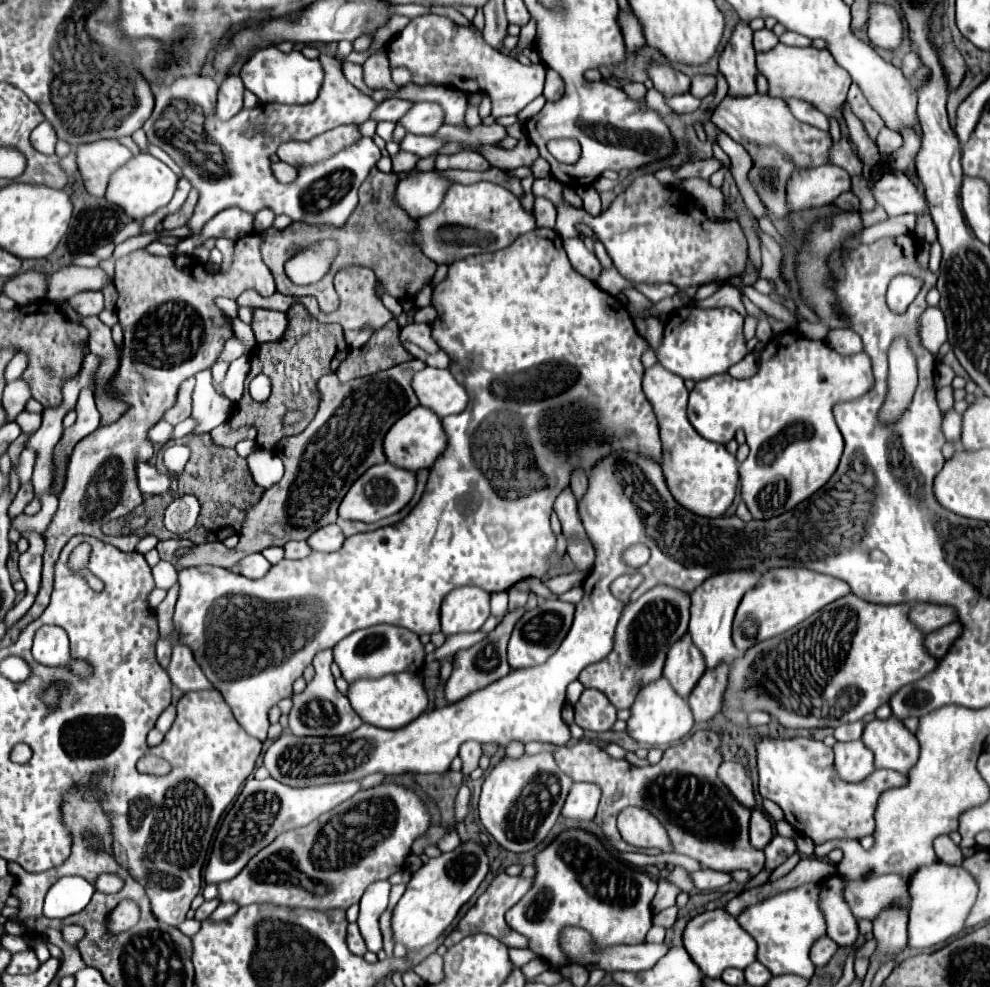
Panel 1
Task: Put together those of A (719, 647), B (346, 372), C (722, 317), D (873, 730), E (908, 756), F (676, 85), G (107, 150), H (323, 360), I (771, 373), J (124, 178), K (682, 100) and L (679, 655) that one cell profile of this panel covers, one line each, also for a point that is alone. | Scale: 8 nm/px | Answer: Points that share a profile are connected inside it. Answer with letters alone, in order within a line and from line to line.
A
B
C
D E
F
G
H
I
J
K
L

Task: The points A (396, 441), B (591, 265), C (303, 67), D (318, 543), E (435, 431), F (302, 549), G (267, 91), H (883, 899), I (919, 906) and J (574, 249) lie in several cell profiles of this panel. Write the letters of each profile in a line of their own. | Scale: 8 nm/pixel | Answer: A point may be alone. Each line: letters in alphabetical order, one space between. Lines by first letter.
A E
B J
C G
D
F
H
I

